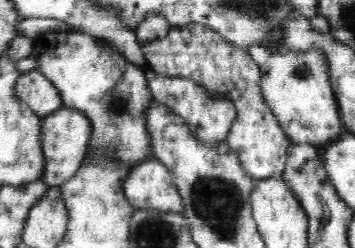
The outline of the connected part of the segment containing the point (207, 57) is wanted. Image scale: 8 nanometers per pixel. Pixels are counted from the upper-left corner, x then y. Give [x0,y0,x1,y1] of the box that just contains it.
[141,23,291,180]

